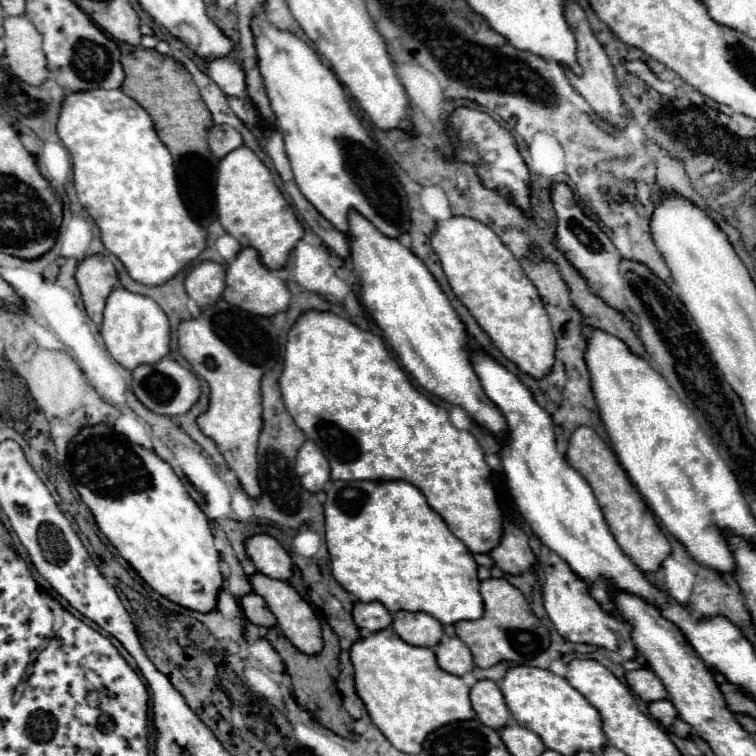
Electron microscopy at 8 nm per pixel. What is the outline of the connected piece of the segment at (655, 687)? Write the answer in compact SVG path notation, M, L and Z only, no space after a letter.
M638 669L638 671L628 671L626 673L628 685L632 687L632 691L642 697L644 701L660 701L660 699L668 699L668 691L662 685L662 681L656 677L656 673L652 669Z

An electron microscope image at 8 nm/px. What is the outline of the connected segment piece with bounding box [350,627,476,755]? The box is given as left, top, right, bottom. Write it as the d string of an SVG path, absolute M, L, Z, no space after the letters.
M388 627L358 639L350 649L356 693L364 701L372 723L402 753L418 755L424 737L440 725L472 719L468 685L462 677L446 673L436 665L434 649L414 647Z

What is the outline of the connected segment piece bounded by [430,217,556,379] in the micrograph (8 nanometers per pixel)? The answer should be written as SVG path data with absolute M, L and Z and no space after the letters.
M472 217L438 221L430 241L454 295L468 307L496 349L530 377L544 377L554 361L554 333L538 289L526 277L510 249L490 227Z

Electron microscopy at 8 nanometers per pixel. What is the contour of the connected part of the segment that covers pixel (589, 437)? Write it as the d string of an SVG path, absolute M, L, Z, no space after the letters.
M580 427L570 437L570 447L566 453L568 463L590 483L598 505L608 521L612 535L616 537L620 549L644 571L652 573L658 571L662 561L670 555L670 541L660 531L658 523L648 523L646 513L648 507L638 495L638 491L628 481L628 475L620 467L614 451L600 439L600 435L592 427Z

